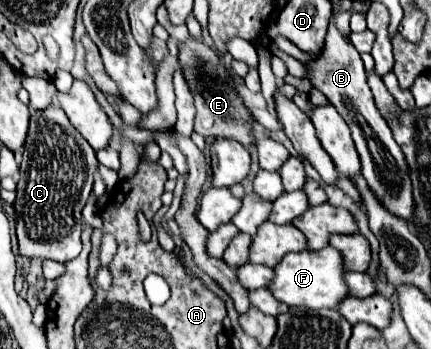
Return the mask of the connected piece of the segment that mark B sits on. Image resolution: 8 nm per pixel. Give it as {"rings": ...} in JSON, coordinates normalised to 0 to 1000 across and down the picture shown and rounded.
{"rings":[[[775,52],[766,63],[766,86],[756,97],[756,138],[752,138],[747,166],[738,166],[738,178],[715,183],[715,195],[719,195],[719,218],[715,218],[719,235],[761,281],[766,298],[775,298],[784,327],[812,361],[826,430],[835,441],[840,499],[845,499],[854,533],[863,539],[863,550],[910,613],[956,636],[961,573],[956,573],[956,527],[951,527],[937,441],[933,441],[928,418],[914,407],[896,344],[886,338],[886,327],[877,321],[877,309],[868,298],[868,275],[849,235],[849,206],[845,206],[835,155],[789,97],[789,86],[775,69]]]}

